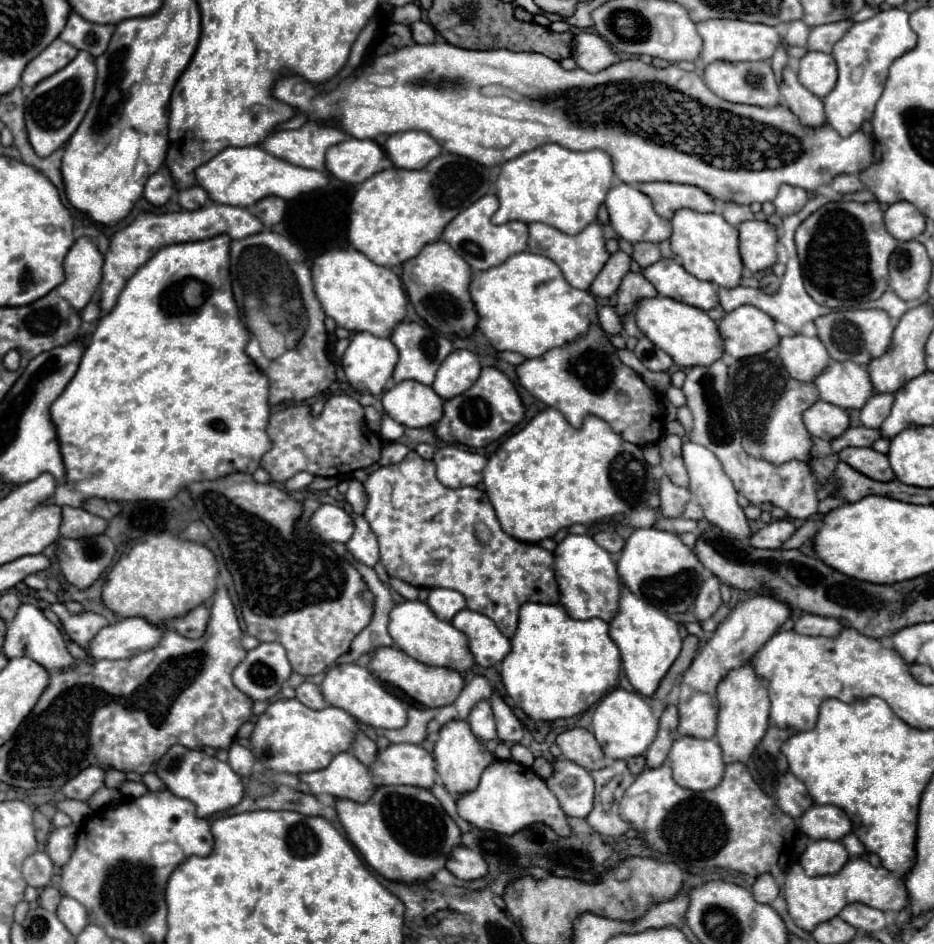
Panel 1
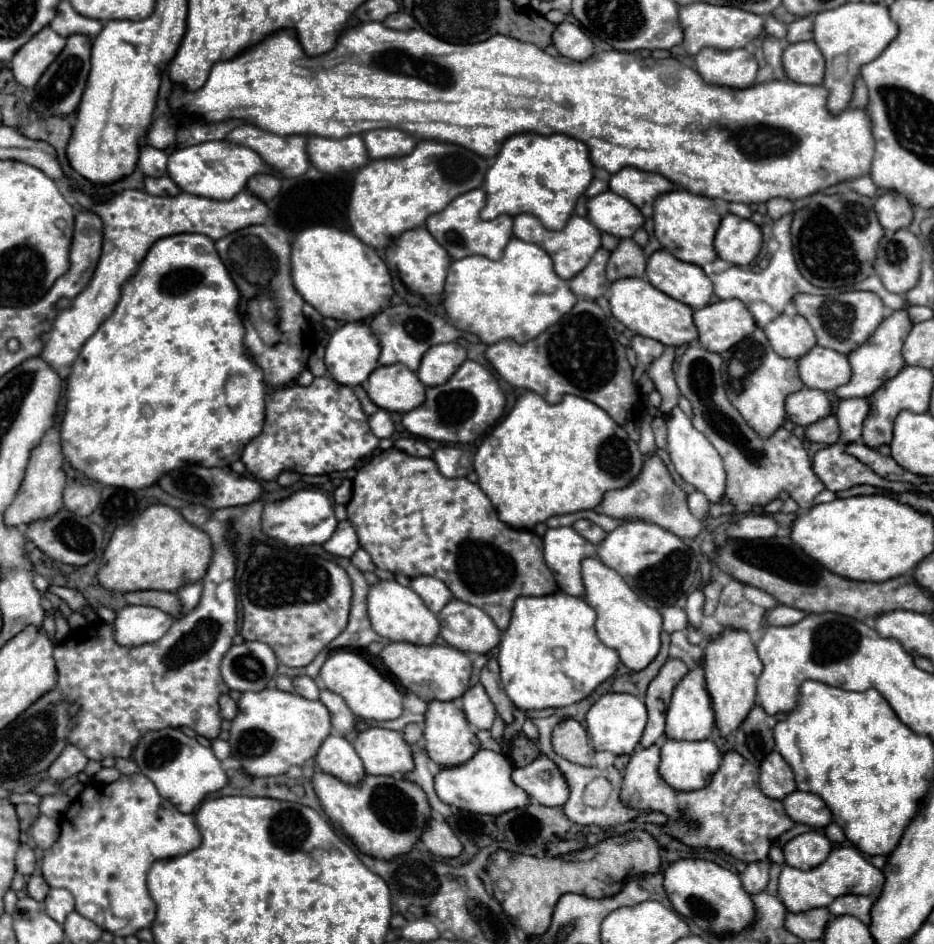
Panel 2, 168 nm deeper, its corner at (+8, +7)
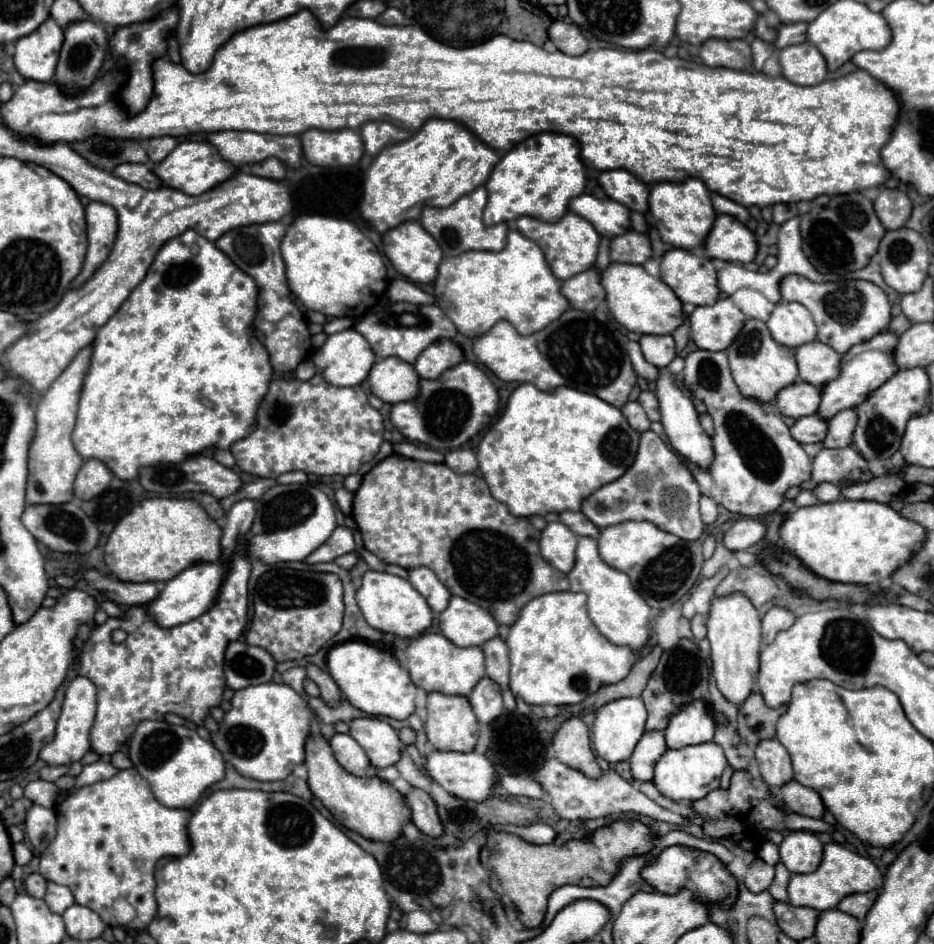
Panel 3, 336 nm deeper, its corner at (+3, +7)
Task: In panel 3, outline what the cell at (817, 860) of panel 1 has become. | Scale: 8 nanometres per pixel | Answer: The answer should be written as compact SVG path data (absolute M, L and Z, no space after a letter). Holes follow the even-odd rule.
M791 831L779 845L781 861L791 873L813 873L823 857L823 843L811 831Z

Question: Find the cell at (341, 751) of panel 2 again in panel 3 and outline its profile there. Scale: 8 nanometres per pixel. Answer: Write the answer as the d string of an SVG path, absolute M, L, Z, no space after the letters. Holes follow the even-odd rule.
M335 733L329 741L335 759L339 761L339 765L357 777L365 777L369 773L369 759L365 755L365 751L361 749L361 745L351 737L351 735L341 735Z

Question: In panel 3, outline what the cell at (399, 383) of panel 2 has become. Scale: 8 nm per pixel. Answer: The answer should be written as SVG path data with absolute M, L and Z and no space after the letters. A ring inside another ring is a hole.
M397 357L379 359L369 371L367 383L371 393L389 405L411 401L419 393L419 377L415 367Z

